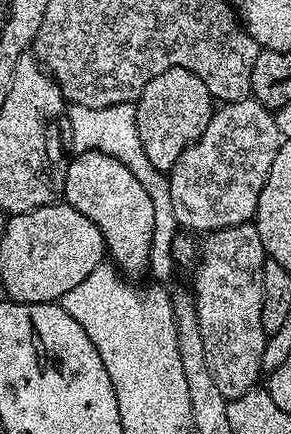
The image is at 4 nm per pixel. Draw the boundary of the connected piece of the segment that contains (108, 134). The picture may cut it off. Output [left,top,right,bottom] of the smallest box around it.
[64,103,180,282]

